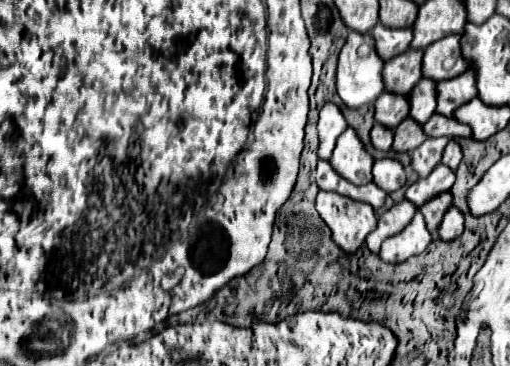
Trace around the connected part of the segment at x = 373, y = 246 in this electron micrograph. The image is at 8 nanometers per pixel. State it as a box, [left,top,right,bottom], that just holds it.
[365,199,417,253]

